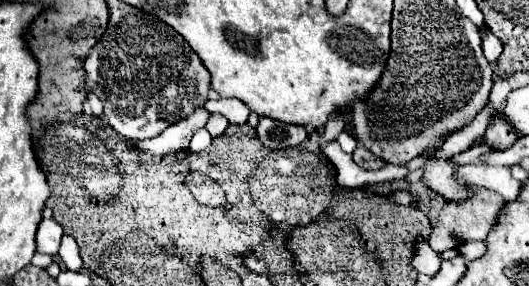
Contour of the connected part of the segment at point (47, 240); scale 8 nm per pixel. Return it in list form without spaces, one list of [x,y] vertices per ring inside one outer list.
[[[42,219],[36,233],[36,251],[56,255],[60,249],[62,227],[54,219]]]

